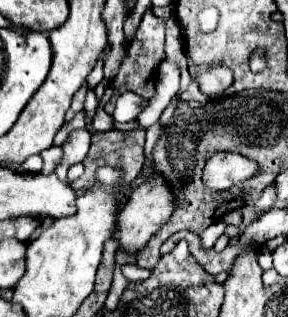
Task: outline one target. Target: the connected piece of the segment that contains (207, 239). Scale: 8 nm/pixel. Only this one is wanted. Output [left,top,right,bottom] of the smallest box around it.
[201,220,227,248]

